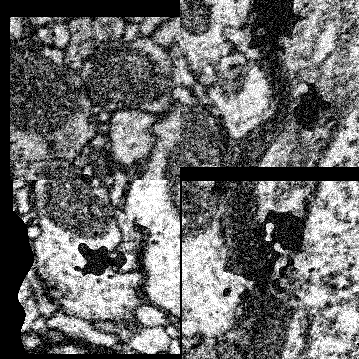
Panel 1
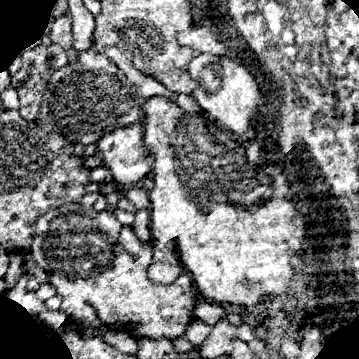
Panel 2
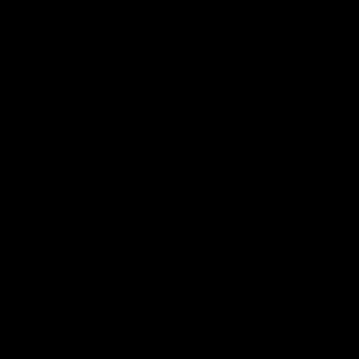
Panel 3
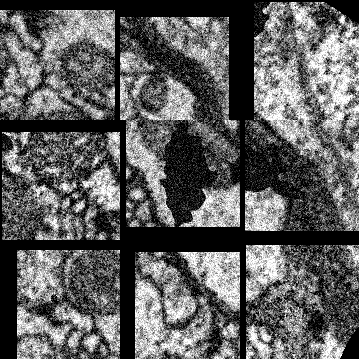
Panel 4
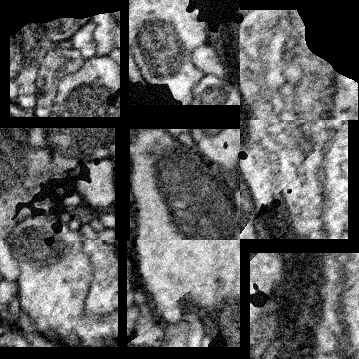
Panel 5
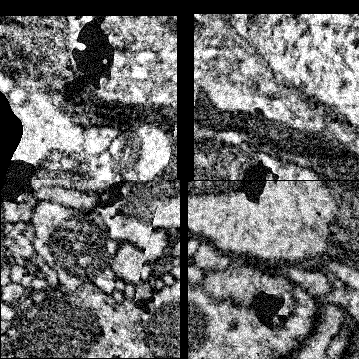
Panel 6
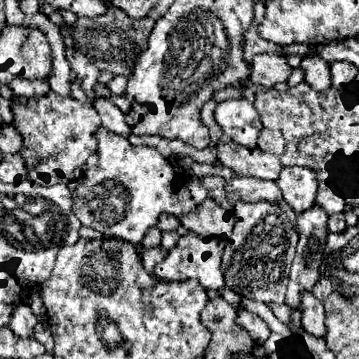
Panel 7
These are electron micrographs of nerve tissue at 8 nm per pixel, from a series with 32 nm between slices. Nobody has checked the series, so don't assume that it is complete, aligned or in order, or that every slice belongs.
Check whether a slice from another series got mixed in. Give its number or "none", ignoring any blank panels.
7

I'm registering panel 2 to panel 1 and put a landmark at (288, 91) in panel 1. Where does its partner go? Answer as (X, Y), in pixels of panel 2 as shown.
(268, 69)

